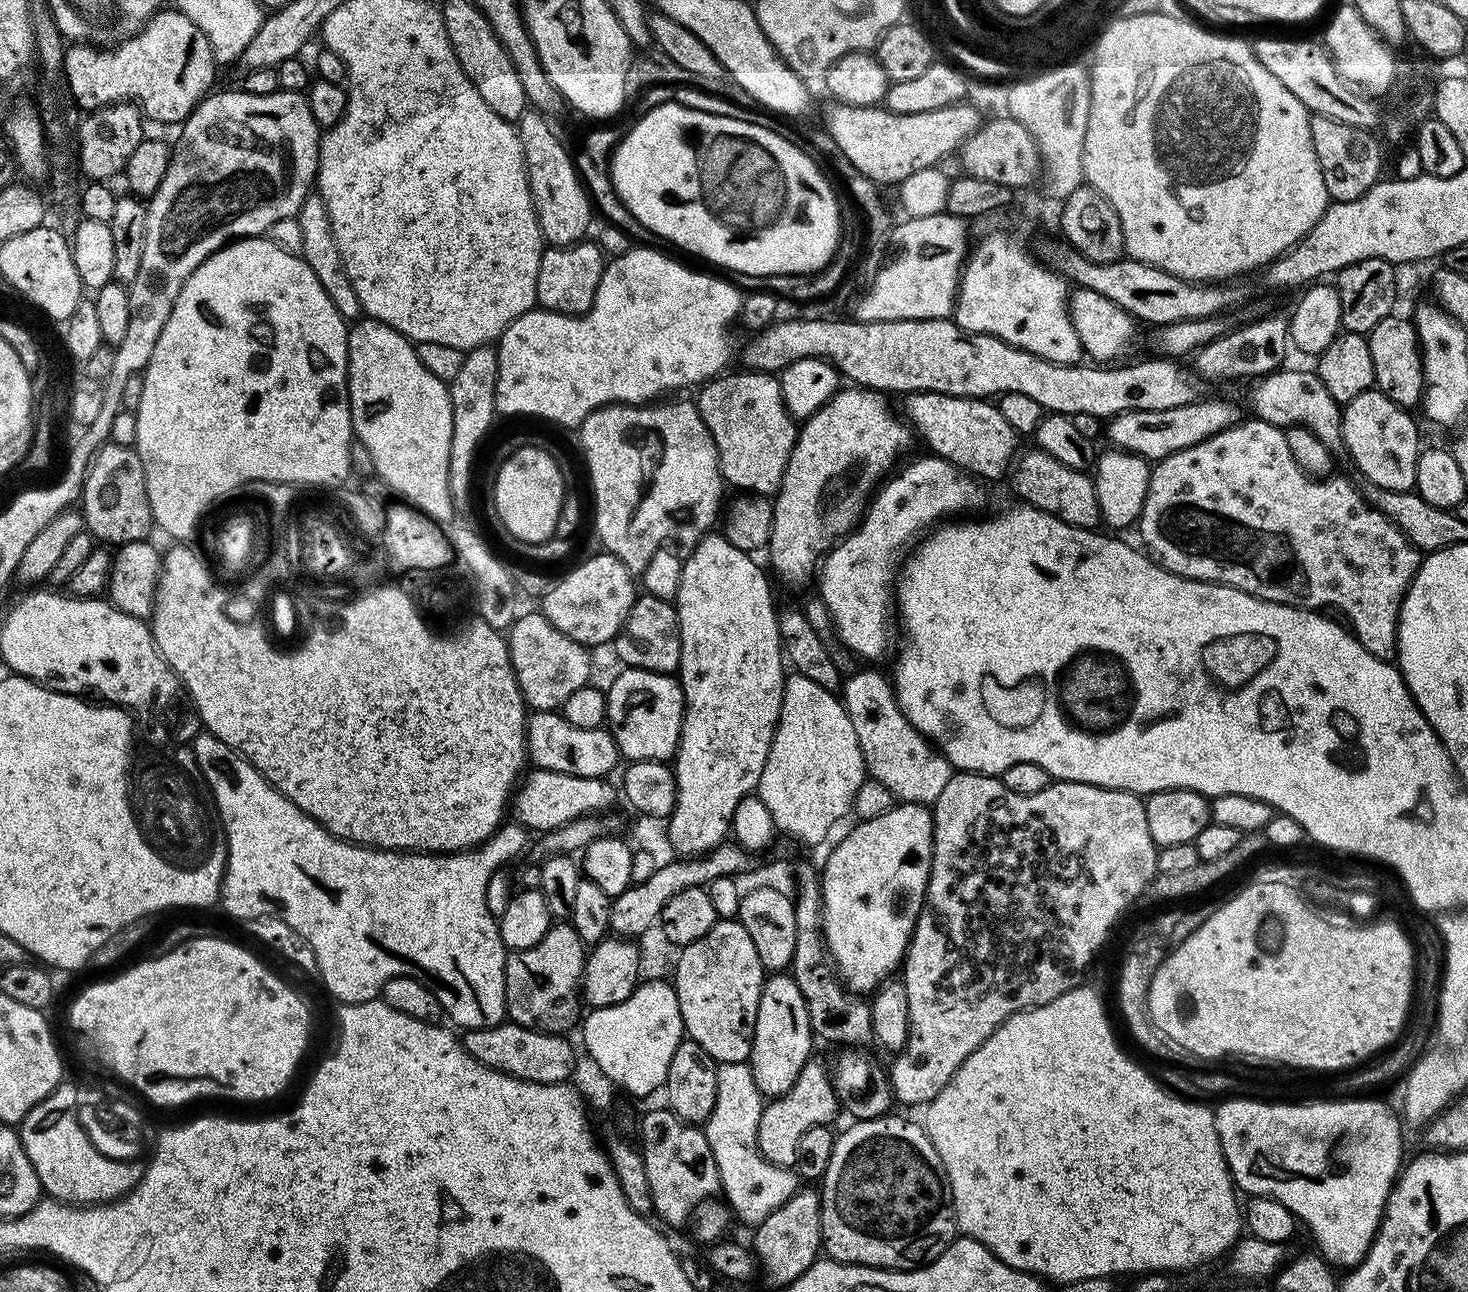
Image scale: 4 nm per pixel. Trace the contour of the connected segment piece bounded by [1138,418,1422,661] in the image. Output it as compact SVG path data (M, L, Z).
M1248 418L1230 428L1222 429L1220 433L1216 433L1188 449L1173 452L1164 460L1159 461L1151 469L1148 477L1146 502L1142 506L1142 514L1138 521L1141 540L1139 543L1156 563L1161 564L1167 572L1178 574L1184 580L1208 580L1211 584L1225 584L1251 596L1279 604L1293 604L1296 608L1309 610L1328 610L1324 609L1328 607L1341 608L1348 615L1347 623L1361 646L1379 660L1387 661L1396 655L1400 603L1403 602L1404 596L1408 593L1408 587L1412 585L1416 571L1421 566L1421 553L1377 508L1373 508L1364 499L1363 491L1359 487L1355 488L1350 481L1343 480L1339 474L1333 474L1327 478L1317 478L1304 472L1298 466L1298 462L1294 462L1294 454L1290 454L1290 446L1286 446L1284 433L1285 429L1275 428L1272 424L1267 424L1265 420Z

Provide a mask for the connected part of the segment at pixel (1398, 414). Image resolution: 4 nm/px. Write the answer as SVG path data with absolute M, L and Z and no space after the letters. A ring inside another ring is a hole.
M1369 390L1358 394L1356 398L1343 405L1342 411L1342 434L1344 435L1344 448L1352 455L1356 468L1365 477L1367 483L1377 484L1386 490L1398 490L1399 492L1410 492L1416 487L1416 463L1418 454L1422 447L1420 432L1412 421L1411 411L1399 408L1398 405L1386 394L1379 390Z

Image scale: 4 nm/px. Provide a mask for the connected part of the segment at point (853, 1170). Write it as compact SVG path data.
M885 1114L873 1120L856 1120L837 1135L833 1142L833 1152L830 1154L829 1166L825 1170L822 1183L819 1185L820 1193L820 1233L824 1239L823 1251L833 1260L841 1264L863 1264L865 1268L886 1268L889 1270L911 1270L937 1260L952 1241L957 1239L956 1212L952 1209L952 1192L948 1188L948 1175L942 1166L942 1158L938 1158L938 1150L930 1142L923 1123L912 1120L903 1120L900 1116Z

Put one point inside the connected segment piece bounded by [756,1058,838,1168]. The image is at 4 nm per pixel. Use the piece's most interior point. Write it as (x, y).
(811, 1102)

